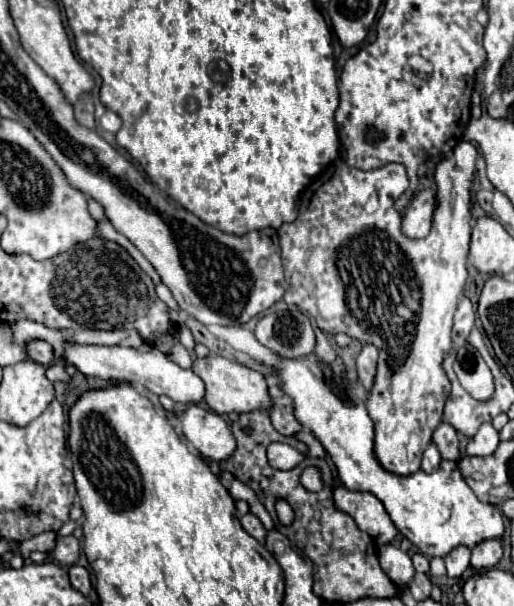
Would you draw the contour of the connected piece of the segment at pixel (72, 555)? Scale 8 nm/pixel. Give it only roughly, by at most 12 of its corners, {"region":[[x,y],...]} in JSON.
{"region":[[58,538],[54,560],[66,568],[78,564],[80,542]]}

